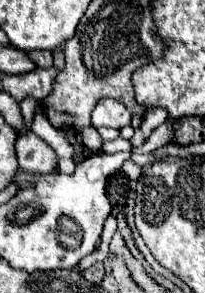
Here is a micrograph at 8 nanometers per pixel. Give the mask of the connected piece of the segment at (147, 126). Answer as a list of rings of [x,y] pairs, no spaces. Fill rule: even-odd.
[[[155,108],[154,110],[146,112],[142,118],[140,128],[136,128],[136,134],[134,134],[134,138],[130,142],[134,146],[142,146],[152,131],[162,124],[162,117],[167,116],[168,114],[163,108]]]

